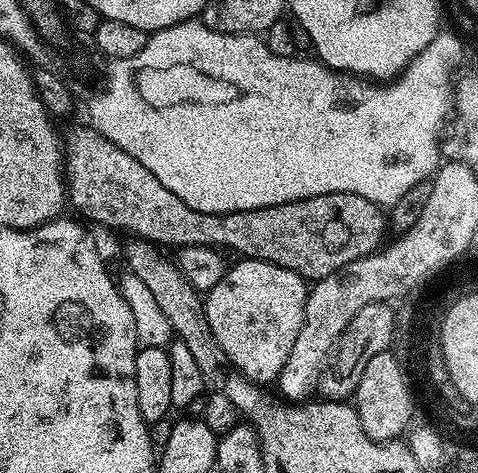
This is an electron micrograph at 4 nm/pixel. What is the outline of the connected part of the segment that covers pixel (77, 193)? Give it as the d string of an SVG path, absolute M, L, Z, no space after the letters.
M91 127L80 129L72 137L72 142L65 144L62 149L62 168L64 171L64 180L66 182L66 197L72 205L81 213L81 218L89 217L92 221L97 221L100 225L109 225L112 229L126 229L128 234L137 235L139 238L147 241L153 241L161 247L169 247L168 245L176 245L175 247L183 247L186 245L210 245L221 251L229 251L240 253L241 258L250 261L265 261L266 263L274 263L278 267L286 267L286 271L294 271L299 277L307 279L309 282L315 283L322 280L326 275L330 275L334 271L338 271L342 267L346 267L346 263L354 263L354 259L359 257L367 257L368 254L377 252L381 248L382 242L385 240L386 234L386 213L381 206L370 203L370 199L362 199L362 195L354 195L353 193L327 193L326 195L314 195L310 199L302 199L301 201L291 201L290 203L282 203L274 207L262 207L261 209L247 209L246 211L234 211L233 213L203 213L202 211L194 211L194 207L190 207L186 203L182 203L182 199L178 199L178 195L174 195L174 191L170 191L170 187L162 187L162 183L158 183L158 179L154 179L154 175L150 175L150 171L146 171L146 167L142 167L142 163L138 163L138 159L134 159L134 155L130 155L125 149L119 149L114 143L110 143L110 139L106 139L100 132Z

